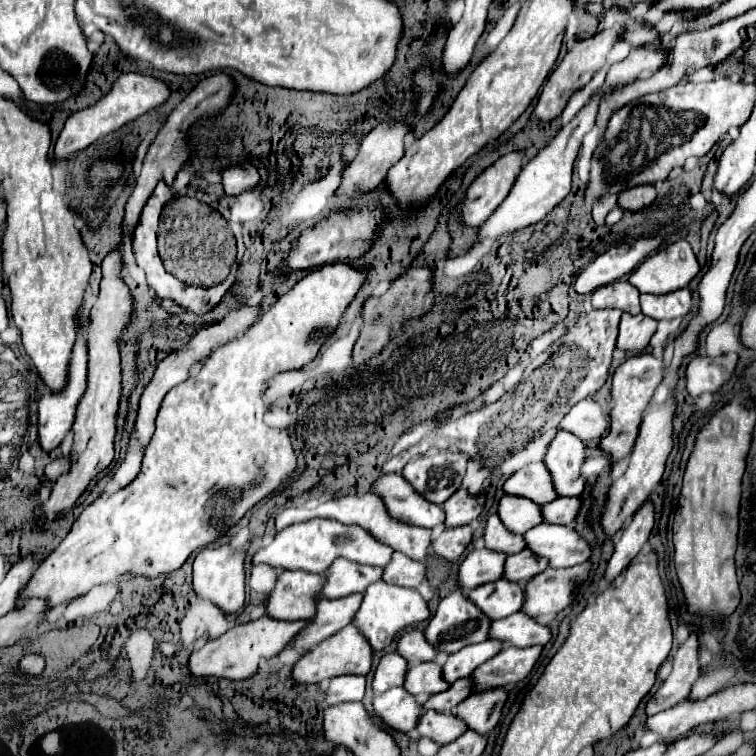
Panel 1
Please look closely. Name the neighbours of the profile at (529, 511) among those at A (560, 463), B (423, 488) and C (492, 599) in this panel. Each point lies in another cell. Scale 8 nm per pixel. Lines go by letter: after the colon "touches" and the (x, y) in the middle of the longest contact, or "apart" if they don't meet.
A: apart
B: apart
C: apart

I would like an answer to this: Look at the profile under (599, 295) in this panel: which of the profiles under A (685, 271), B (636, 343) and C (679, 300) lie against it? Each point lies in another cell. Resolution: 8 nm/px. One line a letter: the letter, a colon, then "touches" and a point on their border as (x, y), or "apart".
A: touches (634, 286)
B: touches (632, 314)
C: touches (640, 304)

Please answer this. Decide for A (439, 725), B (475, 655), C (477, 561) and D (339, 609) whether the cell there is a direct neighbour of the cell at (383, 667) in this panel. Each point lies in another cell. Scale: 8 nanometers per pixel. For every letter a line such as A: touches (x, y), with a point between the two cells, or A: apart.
A: apart
B: apart
C: apart
D: apart

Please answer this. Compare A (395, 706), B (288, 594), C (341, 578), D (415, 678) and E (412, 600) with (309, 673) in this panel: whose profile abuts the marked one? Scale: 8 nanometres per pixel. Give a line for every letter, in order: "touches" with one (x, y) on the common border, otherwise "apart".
A: apart
B: apart
C: apart
D: apart
E: touches (362, 636)

